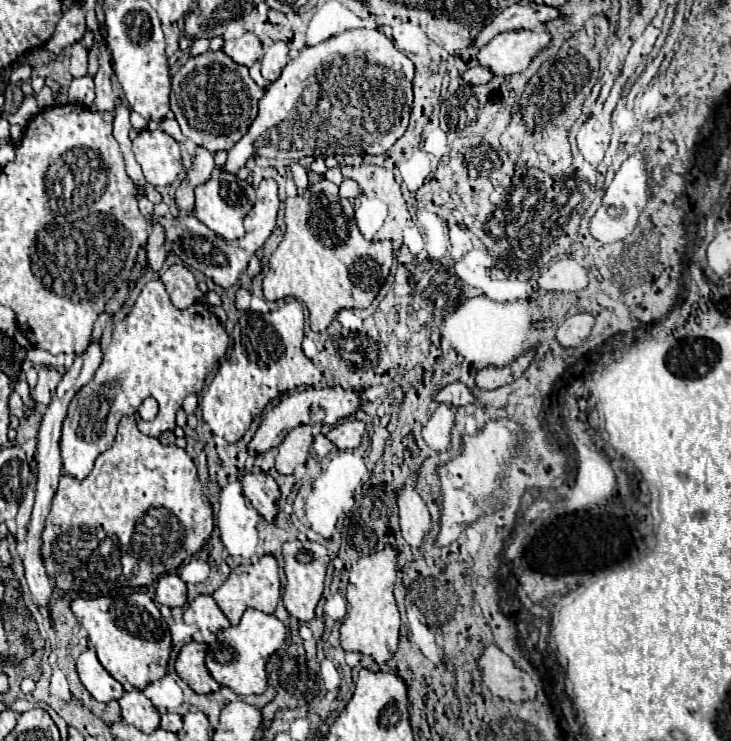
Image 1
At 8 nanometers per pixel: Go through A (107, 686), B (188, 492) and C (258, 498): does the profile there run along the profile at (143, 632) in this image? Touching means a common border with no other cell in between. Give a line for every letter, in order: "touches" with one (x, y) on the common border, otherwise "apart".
A: touches (105, 668)
B: touches (91, 596)
C: apart

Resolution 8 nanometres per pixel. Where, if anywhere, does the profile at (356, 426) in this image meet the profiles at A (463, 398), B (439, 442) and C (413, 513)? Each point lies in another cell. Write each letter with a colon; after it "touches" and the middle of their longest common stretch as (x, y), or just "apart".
A: apart
B: apart
C: apart

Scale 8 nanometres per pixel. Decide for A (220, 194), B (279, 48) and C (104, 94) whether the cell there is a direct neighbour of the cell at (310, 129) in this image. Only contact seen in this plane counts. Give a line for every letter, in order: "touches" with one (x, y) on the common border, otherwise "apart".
A: touches (227, 171)
B: touches (281, 71)
C: apart

